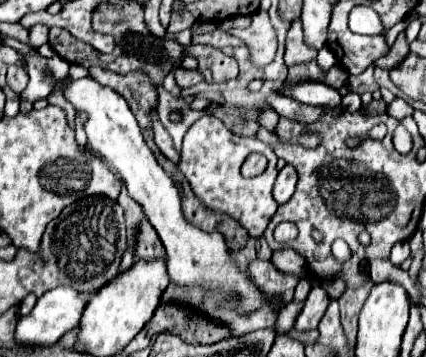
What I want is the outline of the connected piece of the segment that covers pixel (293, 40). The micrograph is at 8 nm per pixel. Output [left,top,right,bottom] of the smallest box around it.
[284,20,318,66]

